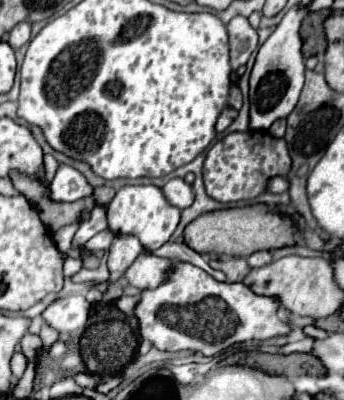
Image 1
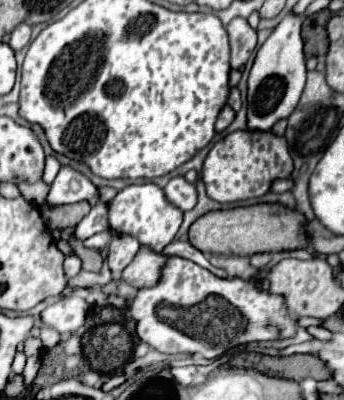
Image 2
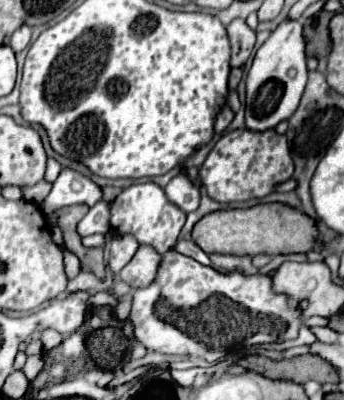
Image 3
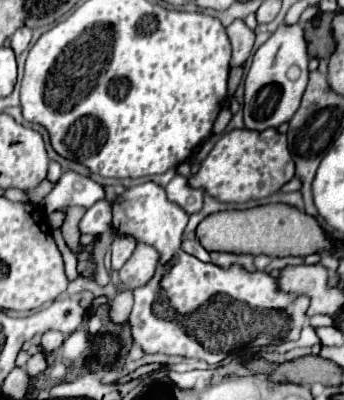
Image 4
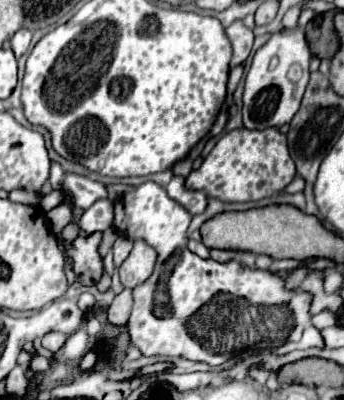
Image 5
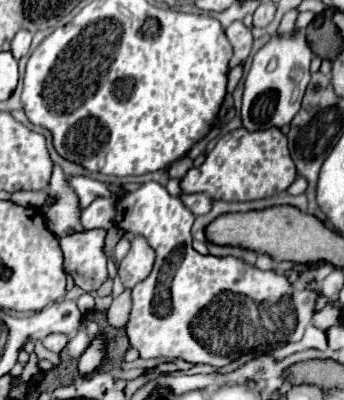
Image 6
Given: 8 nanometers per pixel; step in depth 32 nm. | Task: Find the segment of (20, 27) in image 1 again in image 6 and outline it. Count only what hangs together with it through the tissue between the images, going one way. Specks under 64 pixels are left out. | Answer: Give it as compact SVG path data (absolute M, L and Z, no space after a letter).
M20 30L14 38L12 38L12 42L10 42L10 50L12 50L12 56L16 58L16 60L20 60L24 54L28 54L28 50L30 50L30 42L32 42L32 34L28 32L28 30Z

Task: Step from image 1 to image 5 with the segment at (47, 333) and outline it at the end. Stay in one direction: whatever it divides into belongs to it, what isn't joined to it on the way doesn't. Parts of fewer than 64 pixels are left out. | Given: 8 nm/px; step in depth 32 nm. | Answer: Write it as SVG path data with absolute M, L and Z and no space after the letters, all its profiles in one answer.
M50 332L48 336L44 336L44 338L42 338L42 346L44 346L44 348L48 348L48 350L52 350L52 352L58 352L58 350L66 344L66 340L68 340L68 336L66 336L66 334Z

